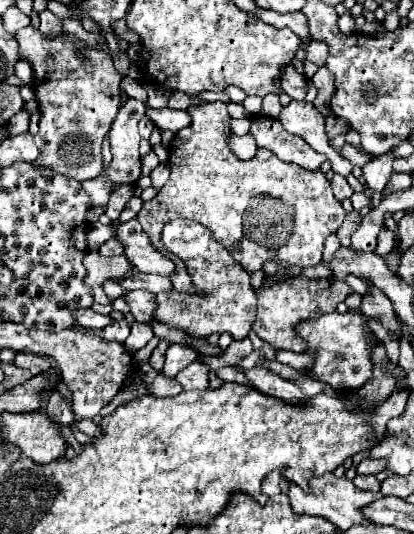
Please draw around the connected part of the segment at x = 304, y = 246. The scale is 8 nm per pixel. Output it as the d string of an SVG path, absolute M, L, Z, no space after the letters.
M224 102L190 106L188 114L192 124L176 132L168 148L170 180L136 214L152 246L160 248L162 224L174 218L192 218L206 224L234 260L254 276L254 288L262 286L262 278L256 276L264 276L262 264L270 258L280 264L316 266L322 260L324 240L340 228L346 216L324 174L282 162L270 150L258 150L248 162L236 160L224 142L224 126L230 120Z

